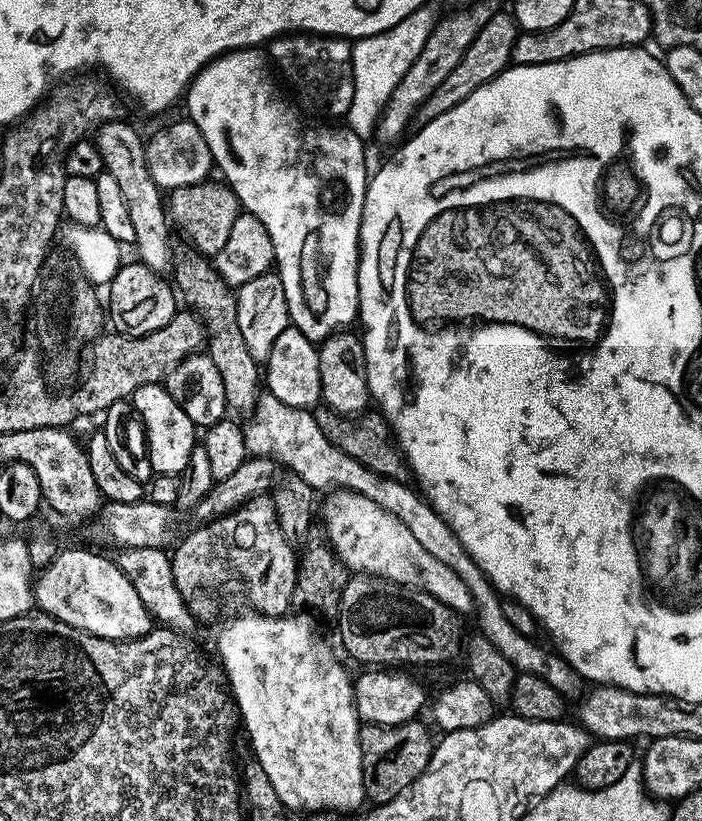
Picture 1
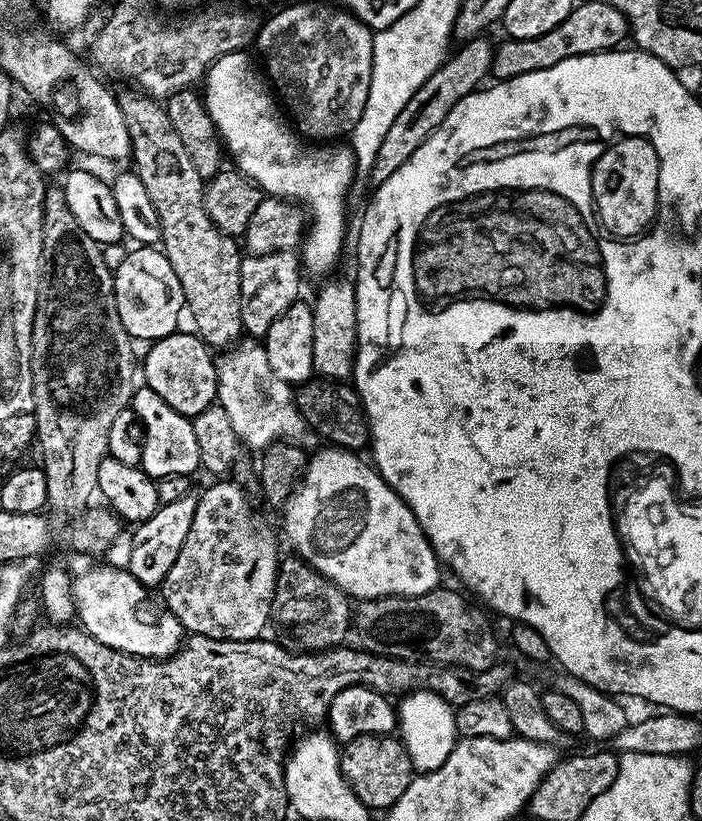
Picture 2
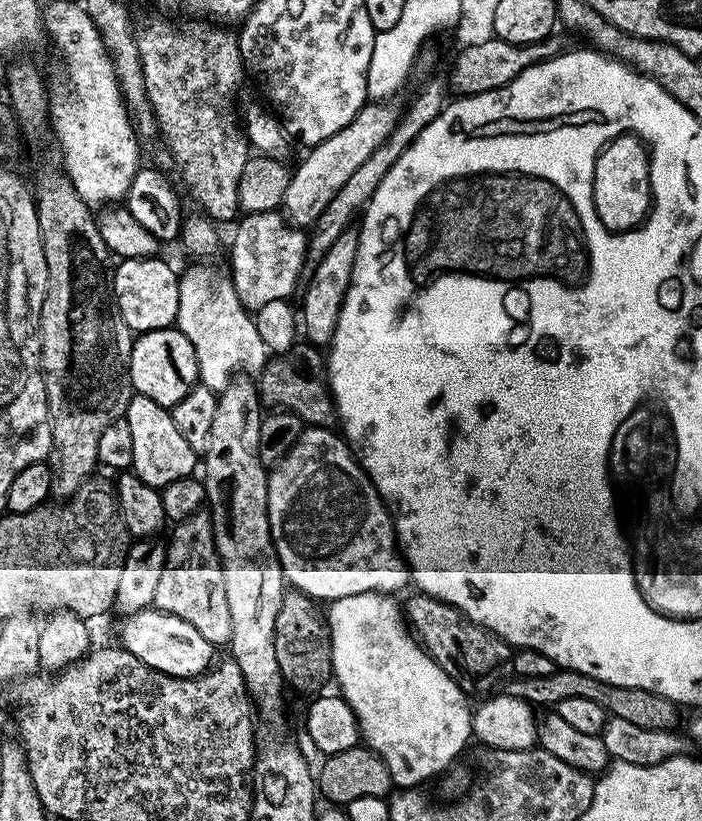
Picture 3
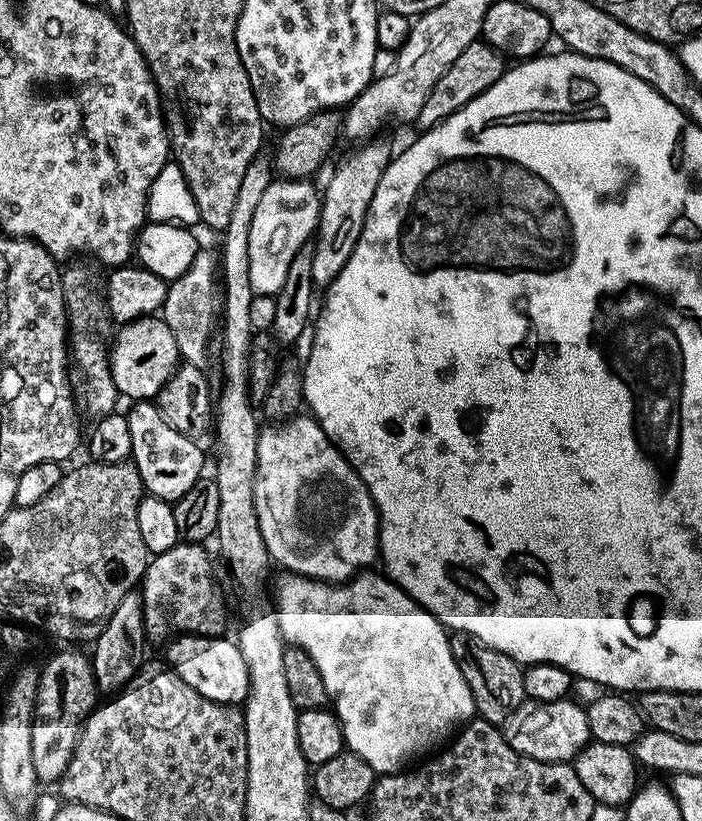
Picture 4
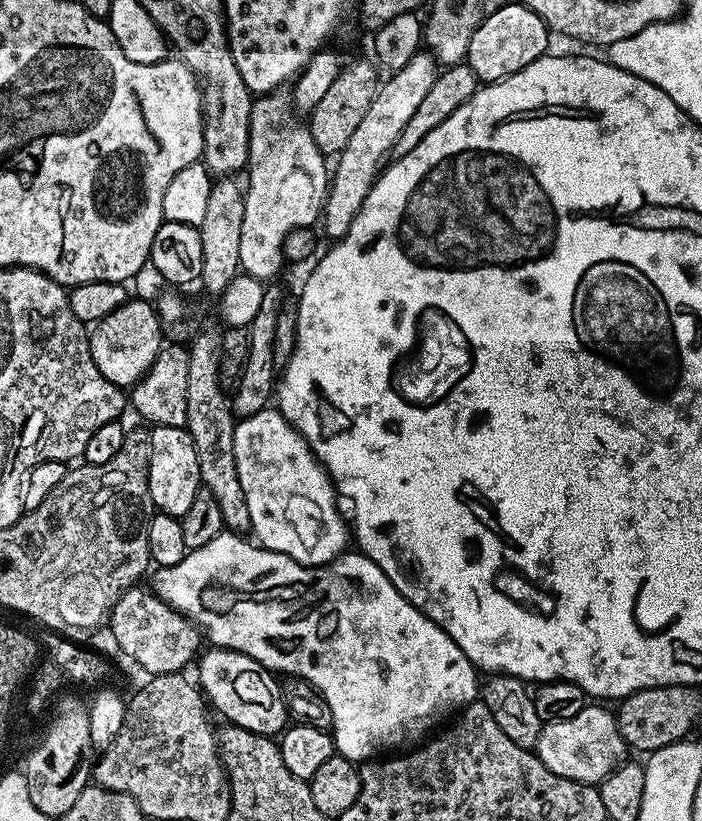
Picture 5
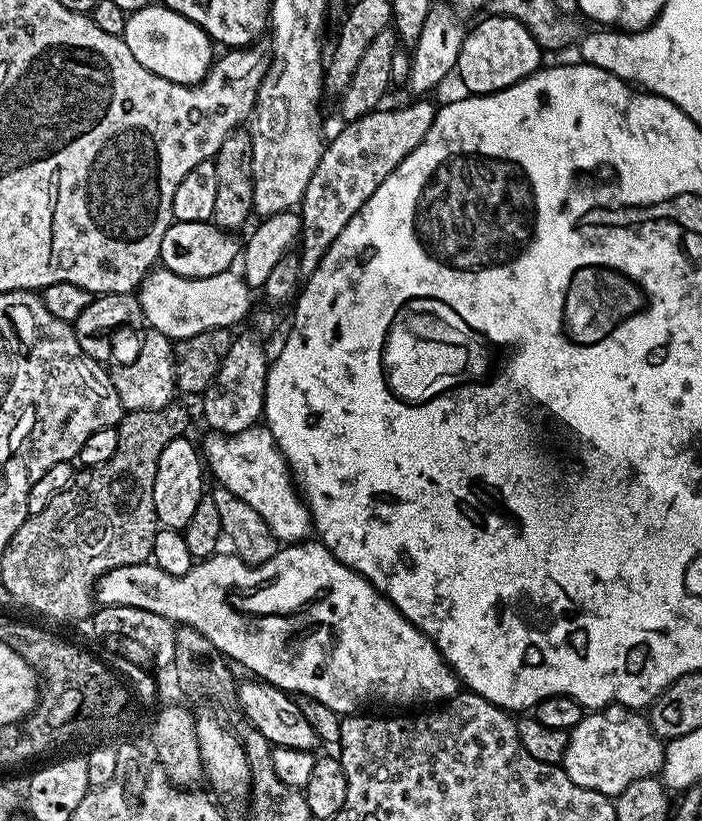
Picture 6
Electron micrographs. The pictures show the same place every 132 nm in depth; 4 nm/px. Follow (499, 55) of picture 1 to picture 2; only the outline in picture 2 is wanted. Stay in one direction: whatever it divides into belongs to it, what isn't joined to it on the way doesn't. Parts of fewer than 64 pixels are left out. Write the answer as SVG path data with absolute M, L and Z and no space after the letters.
M488 38L463 41L459 45L460 49L456 53L453 51L440 65L440 69L430 74L430 78L426 78L426 82L422 82L418 90L414 90L414 98L410 98L410 102L402 106L398 118L394 118L390 130L386 130L386 138L382 138L382 146L378 146L378 156L374 158L374 166L370 173L373 185L378 186L386 182L386 178L390 178L390 174L394 174L394 170L398 170L398 166L405 164L410 154L414 154L414 150L418 150L418 146L426 142L429 134L438 126L442 126L442 122L448 117L453 106L462 102L462 98L477 91L487 81L484 79L489 79L494 44L493 41L484 39Z

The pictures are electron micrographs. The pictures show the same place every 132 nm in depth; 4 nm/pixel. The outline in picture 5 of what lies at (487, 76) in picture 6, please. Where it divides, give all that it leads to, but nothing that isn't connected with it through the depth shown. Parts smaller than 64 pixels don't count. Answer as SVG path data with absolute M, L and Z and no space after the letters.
M505 2L494 14L490 14L474 30L474 38L470 38L466 62L474 70L477 81L495 82L505 80L507 76L518 74L530 62L545 55L549 51L548 39L550 33L548 28L523 2Z

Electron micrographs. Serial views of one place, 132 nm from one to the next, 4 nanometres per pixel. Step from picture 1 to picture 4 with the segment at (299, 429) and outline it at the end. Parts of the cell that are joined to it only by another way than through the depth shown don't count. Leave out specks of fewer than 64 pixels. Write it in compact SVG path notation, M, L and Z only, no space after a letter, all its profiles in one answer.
M197 251L190 270L182 278L168 285L166 302L162 309L162 319L170 326L174 342L178 342L181 361L204 368L208 360L208 339L212 336L212 316L219 317L222 312L222 292L218 287L218 256L214 252Z

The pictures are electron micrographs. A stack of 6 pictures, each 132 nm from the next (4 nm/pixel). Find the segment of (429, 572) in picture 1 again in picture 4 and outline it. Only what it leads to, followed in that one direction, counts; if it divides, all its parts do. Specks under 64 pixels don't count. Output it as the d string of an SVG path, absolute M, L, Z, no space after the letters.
M301 414L259 429L254 506L266 550L271 559L289 573L308 576L311 580L347 582L372 563L377 563L380 517L376 514L376 503L362 478L352 469L350 461L311 415Z

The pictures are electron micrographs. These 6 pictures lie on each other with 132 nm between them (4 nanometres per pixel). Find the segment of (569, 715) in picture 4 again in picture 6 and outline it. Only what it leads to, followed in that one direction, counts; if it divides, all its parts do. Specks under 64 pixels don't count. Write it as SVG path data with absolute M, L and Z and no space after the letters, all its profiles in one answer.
M596 710L585 714L582 722L568 732L568 745L562 761L570 782L578 782L586 790L598 790L613 798L620 796L626 786L640 778L656 776L664 767L665 741L656 736L649 721L642 715L615 720Z

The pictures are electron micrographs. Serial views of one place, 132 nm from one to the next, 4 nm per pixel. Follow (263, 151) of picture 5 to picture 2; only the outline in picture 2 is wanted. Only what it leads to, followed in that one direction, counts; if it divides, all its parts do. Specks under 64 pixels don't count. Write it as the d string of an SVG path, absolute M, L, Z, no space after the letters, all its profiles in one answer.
M292 250L270 252L265 256L245 255L240 262L242 290L242 322L244 332L252 338L262 338L291 304L297 303L300 292L302 264Z

